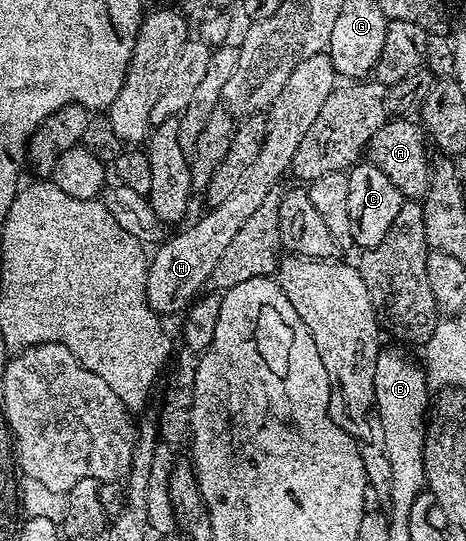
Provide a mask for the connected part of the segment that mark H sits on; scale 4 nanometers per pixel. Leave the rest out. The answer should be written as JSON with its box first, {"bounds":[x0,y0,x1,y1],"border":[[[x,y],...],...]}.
{"bounds":[146,53,336,315],"border":[[[329,53],[308,56],[308,60],[300,60],[300,64],[292,68],[292,76],[288,76],[280,96],[276,96],[274,103],[268,107],[266,129],[262,135],[262,143],[258,145],[258,155],[256,160],[252,160],[248,172],[240,176],[240,184],[219,206],[209,211],[211,214],[207,218],[172,235],[166,243],[163,241],[157,247],[159,250],[149,259],[146,299],[155,315],[181,315],[199,297],[209,273],[223,255],[224,248],[228,247],[236,232],[247,223],[248,216],[260,207],[264,198],[275,191],[274,185],[281,180],[282,173],[285,170],[287,173],[293,167],[300,140],[304,140],[308,128],[312,128],[316,116],[320,116],[320,108],[324,108],[324,100],[328,100],[335,85],[336,73]]]}

